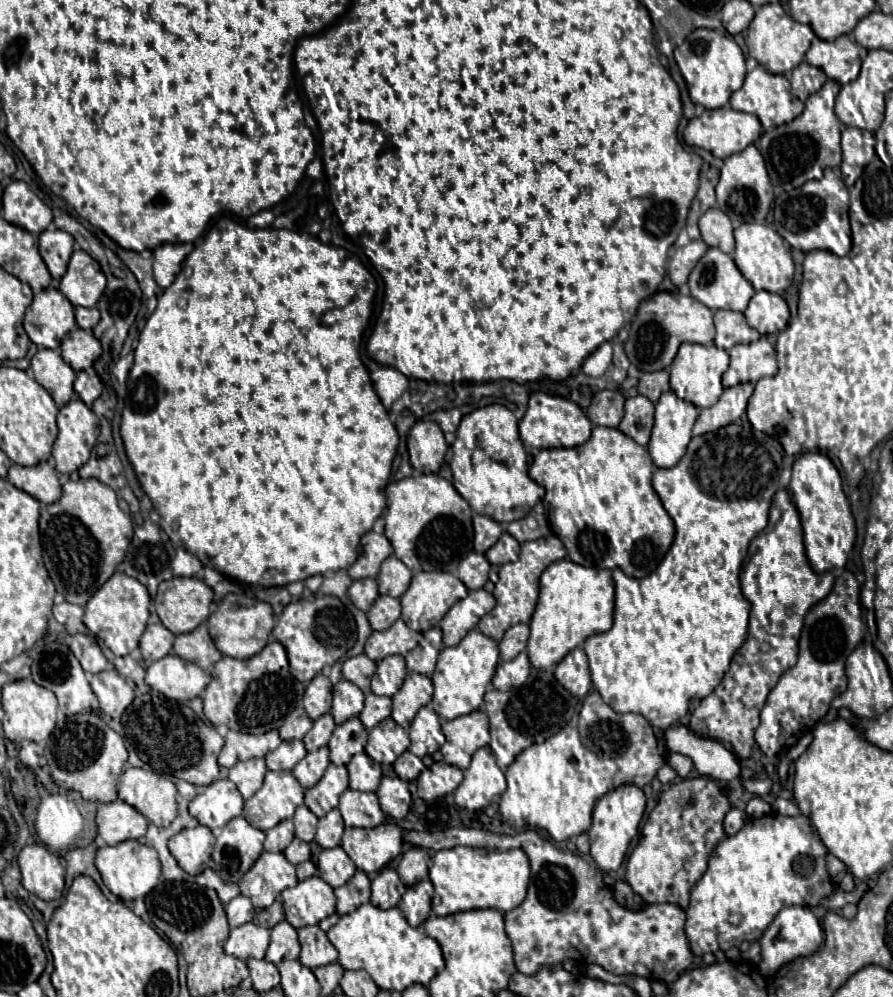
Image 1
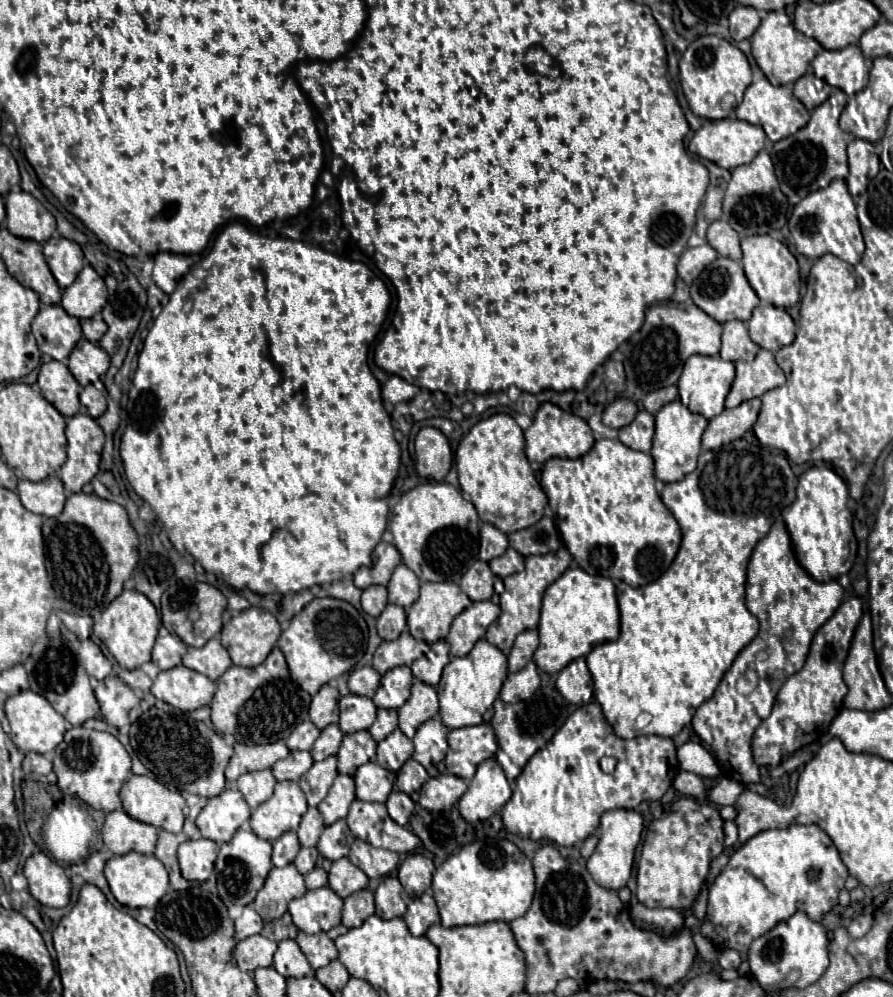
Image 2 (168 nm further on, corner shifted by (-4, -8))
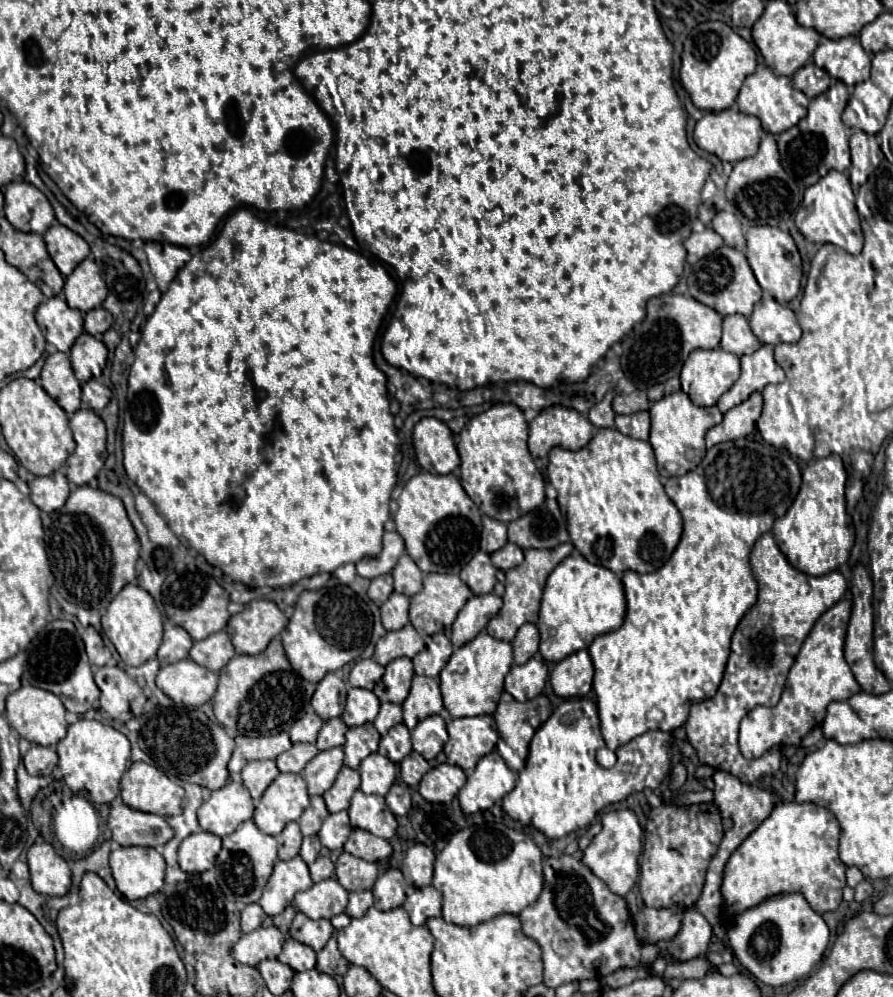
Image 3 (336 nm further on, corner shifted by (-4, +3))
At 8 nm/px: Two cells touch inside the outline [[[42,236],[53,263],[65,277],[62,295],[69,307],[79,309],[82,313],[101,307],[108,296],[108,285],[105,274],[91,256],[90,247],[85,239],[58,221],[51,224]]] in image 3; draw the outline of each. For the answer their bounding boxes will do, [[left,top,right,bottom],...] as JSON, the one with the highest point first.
[[42,221,91,277],[62,256,108,313]]

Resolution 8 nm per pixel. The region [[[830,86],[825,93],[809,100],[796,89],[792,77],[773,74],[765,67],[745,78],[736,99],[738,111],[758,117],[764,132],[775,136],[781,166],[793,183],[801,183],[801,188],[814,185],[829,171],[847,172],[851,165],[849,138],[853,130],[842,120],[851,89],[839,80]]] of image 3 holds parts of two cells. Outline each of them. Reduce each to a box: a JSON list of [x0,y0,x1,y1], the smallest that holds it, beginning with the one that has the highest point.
[[735,67,809,137],[775,80,853,188]]

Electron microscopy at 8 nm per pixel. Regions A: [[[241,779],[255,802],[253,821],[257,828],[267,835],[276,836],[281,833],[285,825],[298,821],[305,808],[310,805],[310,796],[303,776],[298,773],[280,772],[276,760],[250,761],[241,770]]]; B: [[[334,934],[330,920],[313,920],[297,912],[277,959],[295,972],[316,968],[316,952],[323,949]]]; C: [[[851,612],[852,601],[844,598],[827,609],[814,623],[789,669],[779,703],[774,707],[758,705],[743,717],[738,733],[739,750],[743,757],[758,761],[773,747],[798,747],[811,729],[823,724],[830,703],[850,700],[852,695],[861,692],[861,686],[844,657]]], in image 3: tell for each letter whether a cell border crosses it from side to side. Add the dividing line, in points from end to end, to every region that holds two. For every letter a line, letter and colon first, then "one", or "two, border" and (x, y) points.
A: two, border (280, 772), (266, 788), (255, 802)
B: two, border (289, 936), (307, 944), (315, 952)
C: one

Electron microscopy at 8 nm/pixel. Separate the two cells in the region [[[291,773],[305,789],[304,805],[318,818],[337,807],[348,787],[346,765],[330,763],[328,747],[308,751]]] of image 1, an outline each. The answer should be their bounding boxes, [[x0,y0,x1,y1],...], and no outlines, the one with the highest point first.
[[291,747,330,789],[304,763,348,818]]

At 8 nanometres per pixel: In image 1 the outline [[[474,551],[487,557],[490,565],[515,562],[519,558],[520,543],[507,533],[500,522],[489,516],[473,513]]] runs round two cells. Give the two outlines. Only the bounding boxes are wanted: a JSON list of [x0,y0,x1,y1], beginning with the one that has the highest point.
[[472,513,504,555],[485,531,520,565]]

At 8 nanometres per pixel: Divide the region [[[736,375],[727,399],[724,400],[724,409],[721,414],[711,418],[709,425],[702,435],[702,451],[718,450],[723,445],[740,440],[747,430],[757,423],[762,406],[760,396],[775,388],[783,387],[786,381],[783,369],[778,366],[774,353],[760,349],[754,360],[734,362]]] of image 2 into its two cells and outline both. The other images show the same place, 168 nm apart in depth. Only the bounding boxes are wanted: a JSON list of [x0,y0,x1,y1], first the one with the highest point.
[[724,349,785,409],[702,397,761,451]]

